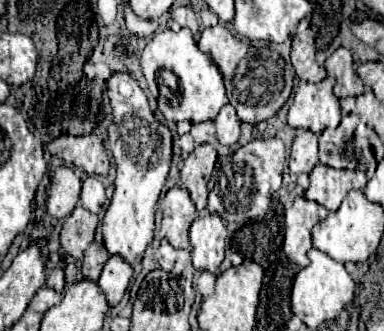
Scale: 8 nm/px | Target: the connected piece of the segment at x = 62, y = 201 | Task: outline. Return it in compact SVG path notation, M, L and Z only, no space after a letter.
M59 166L51 176L51 192L47 196L47 212L53 218L65 218L79 202L81 178L69 166Z

